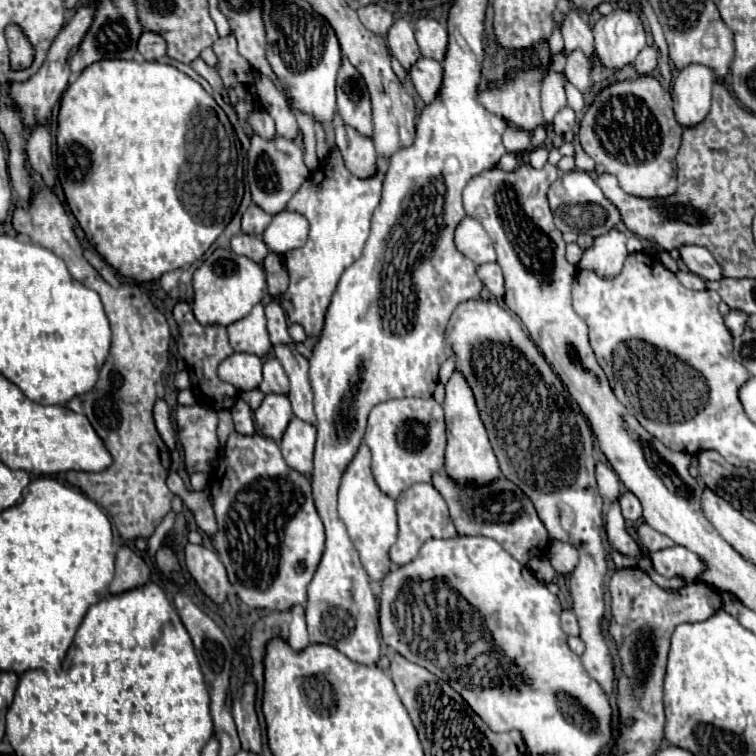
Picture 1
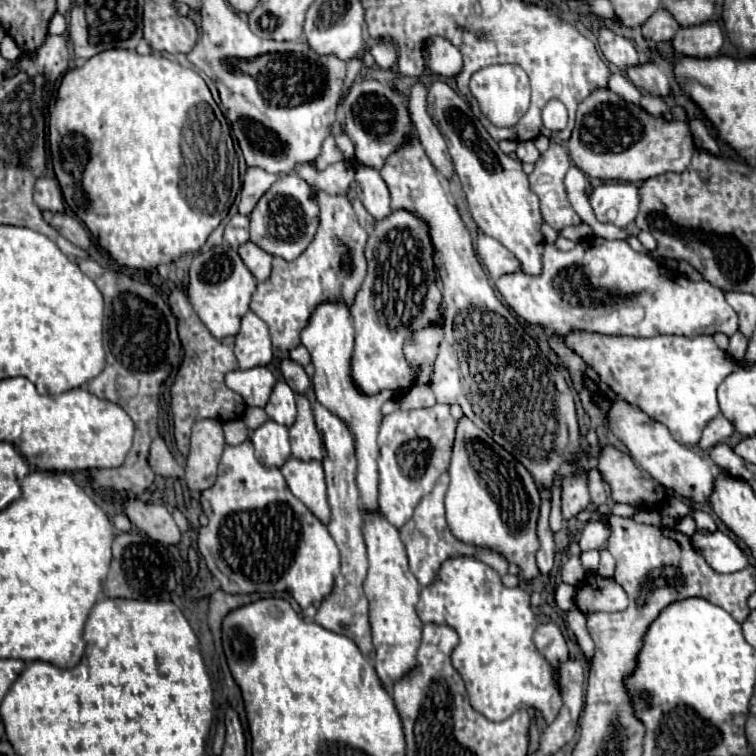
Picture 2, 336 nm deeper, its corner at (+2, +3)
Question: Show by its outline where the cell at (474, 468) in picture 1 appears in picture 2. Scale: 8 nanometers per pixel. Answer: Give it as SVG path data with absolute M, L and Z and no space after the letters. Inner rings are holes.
M462 417L456 425L456 439L454 439L448 475L450 475L450 485L446 491L446 521L450 525L450 531L464 543L494 547L494 551L502 551L502 555L506 555L510 563L516 563L522 569L524 579L536 577L538 567L534 561L534 553L538 549L536 519L540 509L540 493L526 467L522 467L522 463L518 463L506 449L494 443L494 439L490 439L470 419Z

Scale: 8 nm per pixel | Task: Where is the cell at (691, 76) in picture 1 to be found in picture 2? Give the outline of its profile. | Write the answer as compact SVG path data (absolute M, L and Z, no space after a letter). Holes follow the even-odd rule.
M708 21L696 27L680 27L676 37L672 39L672 45L674 45L674 51L682 57L710 59L720 53L722 41L724 37L718 23Z

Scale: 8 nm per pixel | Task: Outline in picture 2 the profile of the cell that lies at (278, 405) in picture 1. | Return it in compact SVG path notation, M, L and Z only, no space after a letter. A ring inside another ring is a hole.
M268 419L258 429L252 431L252 443L258 459L268 467L280 467L290 457L290 437L288 427Z

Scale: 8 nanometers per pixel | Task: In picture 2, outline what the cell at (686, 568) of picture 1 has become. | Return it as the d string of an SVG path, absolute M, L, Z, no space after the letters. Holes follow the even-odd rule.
M696 531L692 535L692 545L716 573L734 573L748 565L742 549L720 531Z

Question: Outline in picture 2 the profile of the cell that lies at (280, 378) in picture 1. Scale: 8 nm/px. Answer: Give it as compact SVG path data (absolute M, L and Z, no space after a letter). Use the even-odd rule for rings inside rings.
M276 381L272 395L268 399L268 405L264 409L266 409L268 417L274 419L276 423L282 423L286 427L290 427L290 423L294 423L294 415L296 415L294 391L290 389L290 385L286 381Z

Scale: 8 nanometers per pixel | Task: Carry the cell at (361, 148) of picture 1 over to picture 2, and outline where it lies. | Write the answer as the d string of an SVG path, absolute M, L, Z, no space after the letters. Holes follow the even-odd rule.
M356 163L354 185L358 199L374 219L384 219L386 215L390 215L390 193L378 169Z

